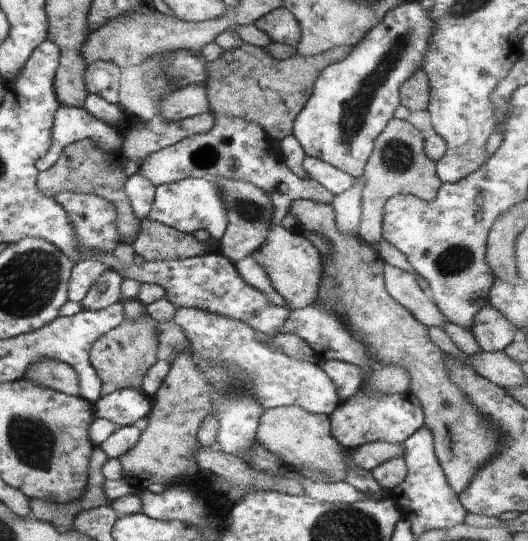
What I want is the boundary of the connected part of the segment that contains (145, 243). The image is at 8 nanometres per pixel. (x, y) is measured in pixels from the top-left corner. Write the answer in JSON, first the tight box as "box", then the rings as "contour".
{"box":[132,219,213,261],"contour":[[[151,219],[140,220],[139,233],[132,243],[145,261],[183,260],[213,251],[207,242]]]}

